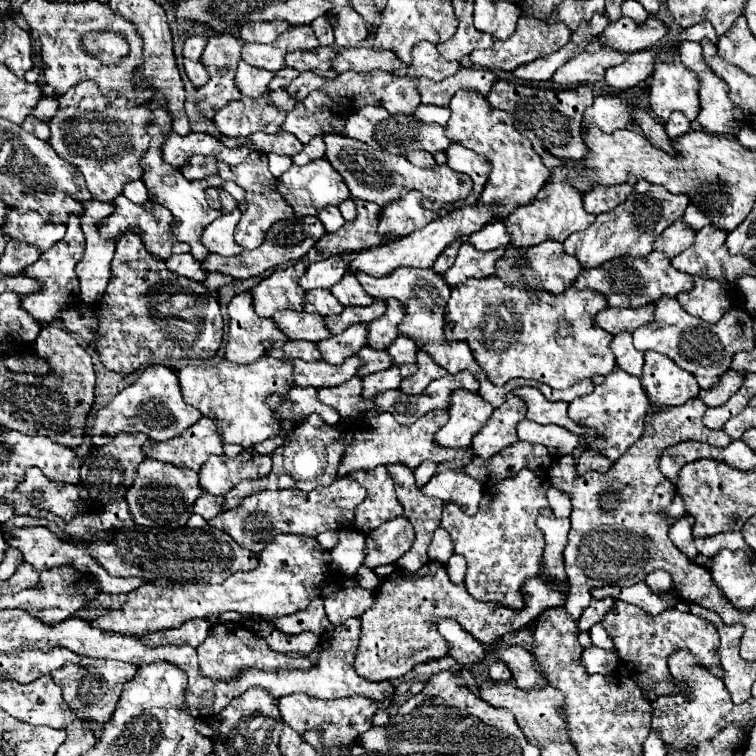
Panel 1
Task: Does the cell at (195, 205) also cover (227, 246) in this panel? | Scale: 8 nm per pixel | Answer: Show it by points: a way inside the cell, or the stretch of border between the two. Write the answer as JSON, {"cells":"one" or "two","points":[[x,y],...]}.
{"cells":"two","points":[[210,253],[203,246],[200,237],[203,230],[222,215]]}

